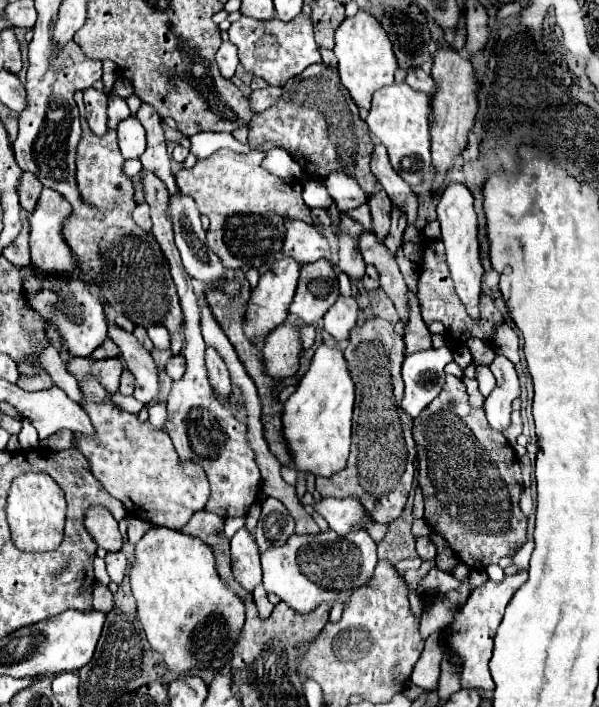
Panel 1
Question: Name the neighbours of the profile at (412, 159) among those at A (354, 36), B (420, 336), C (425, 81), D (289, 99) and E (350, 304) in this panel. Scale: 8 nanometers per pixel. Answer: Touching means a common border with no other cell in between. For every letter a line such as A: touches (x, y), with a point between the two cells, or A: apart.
A: touches (376, 90)
B: apart
C: touches (417, 90)
D: touches (368, 129)
E: apart

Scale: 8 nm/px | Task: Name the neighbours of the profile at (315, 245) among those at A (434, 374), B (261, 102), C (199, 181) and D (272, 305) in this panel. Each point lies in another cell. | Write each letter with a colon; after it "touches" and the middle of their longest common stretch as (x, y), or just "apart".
A: apart
B: apart
C: touches (286, 230)
D: touches (293, 258)

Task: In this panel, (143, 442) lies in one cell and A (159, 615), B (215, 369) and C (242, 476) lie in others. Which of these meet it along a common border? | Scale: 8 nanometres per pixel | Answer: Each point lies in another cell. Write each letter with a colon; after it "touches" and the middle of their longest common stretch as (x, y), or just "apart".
A: touches (168, 527)
B: apart
C: touches (191, 463)

